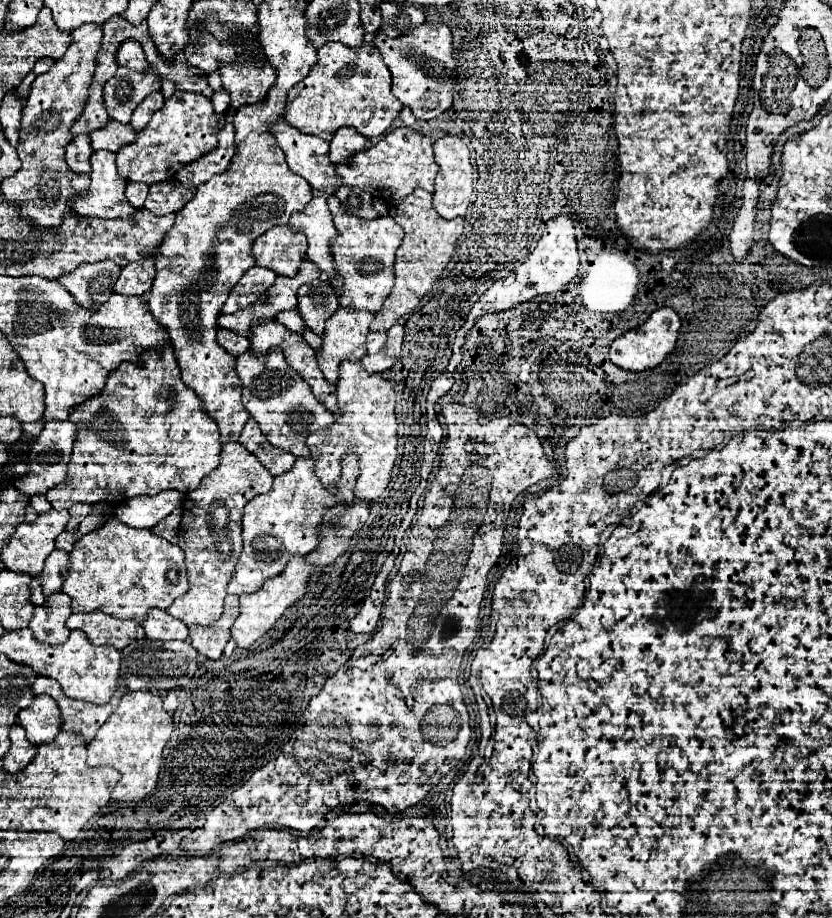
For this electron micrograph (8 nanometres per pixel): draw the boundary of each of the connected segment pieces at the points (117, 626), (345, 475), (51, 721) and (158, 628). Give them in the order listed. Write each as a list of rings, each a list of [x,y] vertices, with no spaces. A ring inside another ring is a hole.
[[[90,611],[90,613],[70,615],[66,627],[70,631],[74,629],[84,631],[90,643],[94,645],[114,645],[118,651],[122,651],[126,645],[130,645],[136,639],[138,623],[130,619],[106,617],[106,613],[102,611]]]
[[[346,453],[342,459],[342,477],[338,479],[336,493],[326,489],[314,473],[314,461],[310,457],[300,457],[292,465],[290,473],[274,479],[272,489],[266,495],[258,495],[244,507],[242,517],[242,539],[244,549],[240,553],[240,561],[236,571],[228,583],[230,595],[244,595],[254,593],[262,587],[262,583],[270,577],[278,577],[286,563],[294,555],[308,555],[310,551],[318,549],[320,533],[318,527],[322,523],[324,509],[336,505],[352,505],[354,503],[354,485],[358,479],[358,455]]]
[[[36,695],[30,707],[22,709],[18,715],[20,725],[26,729],[26,737],[34,745],[50,743],[60,731],[62,719],[56,701],[50,695]]]
[[[152,609],[142,627],[146,637],[156,641],[186,641],[188,637],[188,627],[182,621],[170,617],[170,613],[162,609]]]

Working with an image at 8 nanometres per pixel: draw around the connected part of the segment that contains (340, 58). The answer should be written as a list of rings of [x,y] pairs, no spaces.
[[[330,41],[318,49],[318,63],[308,77],[290,89],[284,119],[290,127],[326,141],[342,127],[354,127],[364,137],[378,137],[388,131],[402,109],[402,103],[390,91],[390,81],[390,71],[374,43],[364,41],[360,47],[348,47]]]

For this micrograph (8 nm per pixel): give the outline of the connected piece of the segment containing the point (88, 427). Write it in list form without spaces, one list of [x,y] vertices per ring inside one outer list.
[[[170,347],[162,353],[144,353],[144,365],[122,363],[110,373],[106,387],[98,397],[78,405],[78,409],[70,413],[70,421],[78,425],[78,439],[74,443],[68,475],[62,485],[56,485],[46,493],[46,499],[54,509],[62,511],[70,509],[74,503],[120,505],[126,499],[156,495],[166,489],[176,489],[180,493],[196,489],[202,477],[220,463],[220,431],[202,407],[198,395],[180,379],[180,369]]]

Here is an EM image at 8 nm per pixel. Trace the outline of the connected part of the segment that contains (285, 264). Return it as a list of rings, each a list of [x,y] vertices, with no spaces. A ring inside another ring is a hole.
[[[276,225],[268,229],[256,239],[252,249],[256,263],[262,267],[270,267],[276,275],[298,273],[304,253],[306,235],[294,231],[290,225]]]

